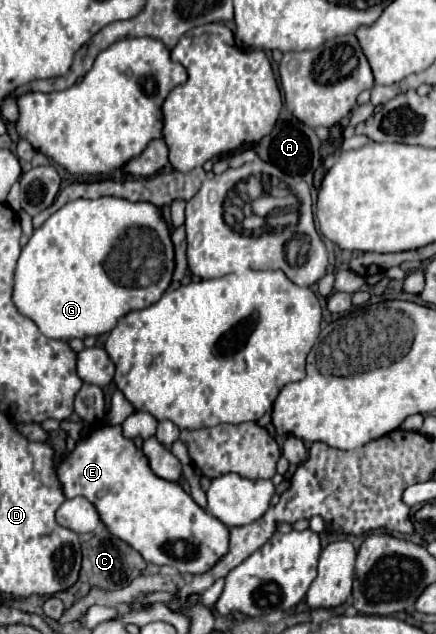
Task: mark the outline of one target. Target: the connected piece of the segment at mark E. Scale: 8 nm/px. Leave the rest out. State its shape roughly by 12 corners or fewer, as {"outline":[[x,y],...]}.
{"outline":[[118,425],[58,463],[148,563],[198,575],[230,529],[156,477]]}

